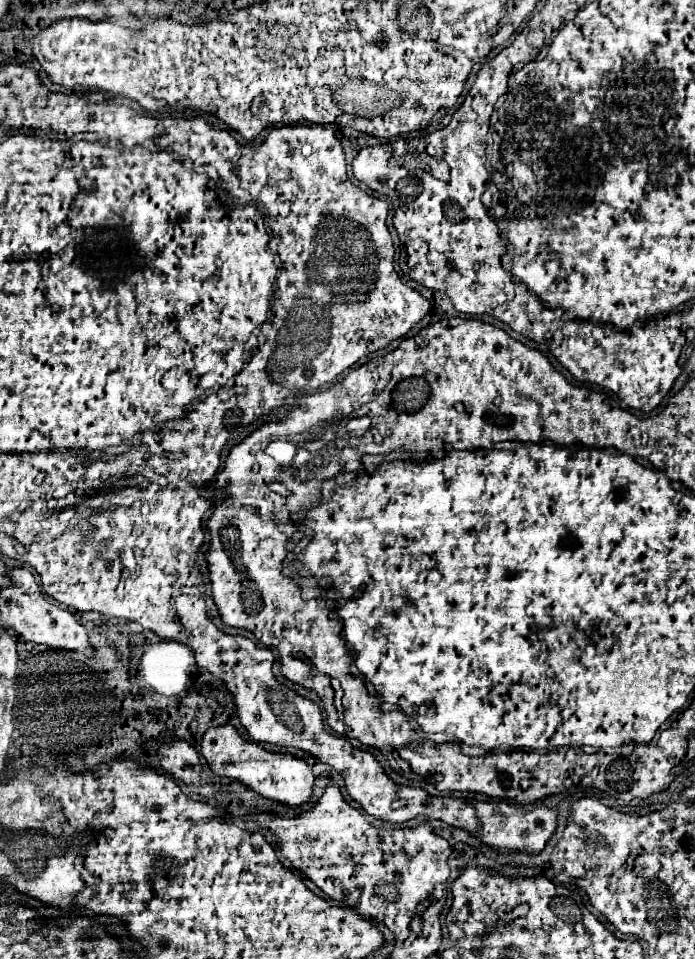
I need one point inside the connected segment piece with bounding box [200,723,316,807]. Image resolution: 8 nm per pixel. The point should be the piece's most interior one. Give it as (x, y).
(282, 778)

